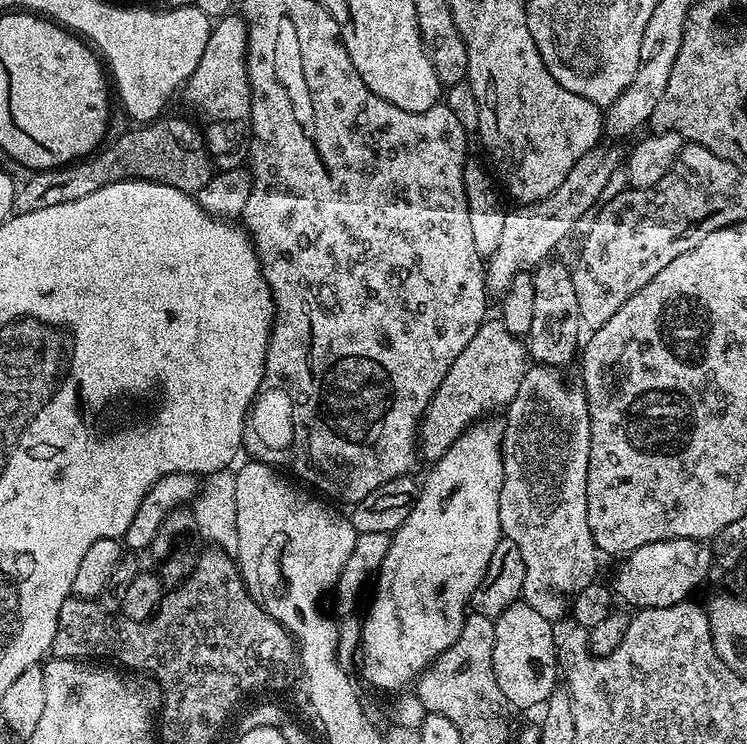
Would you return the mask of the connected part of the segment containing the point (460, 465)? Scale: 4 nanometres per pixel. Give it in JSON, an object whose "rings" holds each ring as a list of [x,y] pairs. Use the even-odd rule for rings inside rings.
{"rings":[[[483,418],[477,420],[475,423],[469,425],[467,428],[465,428],[464,433],[458,437],[458,439],[453,443],[452,446],[440,458],[435,460],[435,462],[431,465],[432,468],[428,472],[428,477],[425,478],[425,480],[422,480],[422,483],[420,484],[420,493],[418,494],[418,498],[414,502],[414,510],[410,510],[410,518],[406,518],[406,522],[402,522],[402,526],[400,529],[398,529],[396,532],[391,533],[392,537],[392,545],[390,546],[390,550],[386,554],[386,562],[382,562],[382,566],[380,567],[380,575],[376,577],[376,582],[374,585],[374,595],[371,597],[372,605],[368,608],[368,617],[364,620],[364,633],[361,634],[360,640],[362,643],[364,643],[364,676],[366,679],[369,680],[370,683],[373,684],[376,688],[381,688],[384,692],[396,692],[399,693],[401,690],[399,688],[404,688],[413,683],[419,677],[420,673],[424,671],[425,668],[428,667],[428,665],[433,664],[435,660],[440,657],[442,653],[444,653],[446,650],[450,650],[450,646],[454,646],[454,642],[458,638],[458,634],[462,630],[462,626],[464,625],[464,617],[466,613],[469,611],[470,608],[470,601],[472,598],[472,595],[474,594],[474,590],[477,586],[482,582],[482,578],[486,574],[486,566],[490,566],[490,554],[494,554],[494,546],[498,546],[498,542],[500,539],[502,539],[502,533],[500,531],[500,519],[498,518],[498,498],[502,494],[502,482],[504,481],[504,449],[502,447],[504,442],[504,425],[501,423],[501,421],[498,419],[497,421],[494,420],[496,418]]]}

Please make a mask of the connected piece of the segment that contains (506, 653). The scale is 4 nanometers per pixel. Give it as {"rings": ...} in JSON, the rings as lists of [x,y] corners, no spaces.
{"rings":[[[517,602],[506,606],[506,610],[502,610],[502,614],[495,617],[496,625],[494,626],[494,674],[498,678],[498,687],[502,689],[502,694],[506,694],[509,705],[513,709],[516,708],[536,708],[539,709],[541,706],[548,703],[550,694],[558,686],[558,636],[552,633],[554,628],[553,621],[542,618],[542,614],[538,614],[538,610],[534,610],[534,606],[525,604],[523,602]]]}

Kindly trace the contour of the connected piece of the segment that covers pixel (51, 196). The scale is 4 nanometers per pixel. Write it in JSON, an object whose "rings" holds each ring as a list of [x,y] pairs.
{"rings":[[[191,119],[144,122],[132,126],[112,145],[101,147],[95,154],[75,161],[62,168],[37,171],[25,184],[16,189],[13,213],[30,214],[34,210],[46,210],[46,206],[62,206],[62,202],[74,202],[74,198],[86,198],[102,186],[110,186],[119,180],[158,180],[183,192],[194,194],[210,182],[214,165],[204,143],[203,131]]]}

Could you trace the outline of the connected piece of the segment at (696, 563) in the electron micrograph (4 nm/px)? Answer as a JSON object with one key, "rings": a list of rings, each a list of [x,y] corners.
{"rings":[[[670,538],[662,542],[650,542],[646,546],[638,546],[638,550],[629,552],[619,561],[620,569],[616,572],[614,592],[628,604],[633,604],[633,609],[639,610],[652,607],[674,606],[675,603],[687,601],[692,596],[691,592],[708,576],[708,571],[713,571],[712,549],[703,540],[690,538]]]}

